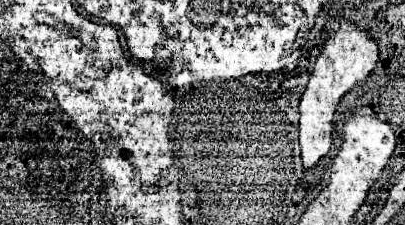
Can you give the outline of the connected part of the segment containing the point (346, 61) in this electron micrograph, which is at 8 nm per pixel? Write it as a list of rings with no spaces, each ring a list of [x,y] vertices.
[[[330,21],[328,39],[322,53],[316,59],[310,81],[300,99],[300,147],[304,169],[314,169],[318,161],[328,155],[332,147],[332,121],[340,99],[352,91],[354,85],[364,83],[374,71],[378,61],[378,43],[370,39],[368,31],[360,29],[356,23]]]

